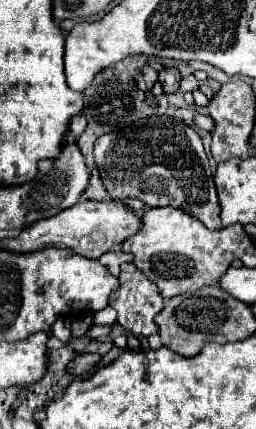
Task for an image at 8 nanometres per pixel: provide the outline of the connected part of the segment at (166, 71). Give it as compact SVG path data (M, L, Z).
M165 65L165 67L159 71L159 81L161 81L165 93L173 93L173 91L177 91L177 87L179 87L181 73L179 73L177 67L169 67L169 65Z

